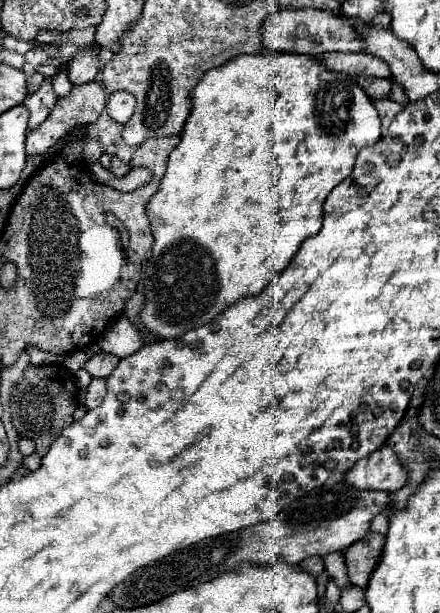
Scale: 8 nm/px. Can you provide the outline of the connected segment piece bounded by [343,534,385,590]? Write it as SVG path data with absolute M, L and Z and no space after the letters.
M371 534L369 538L359 540L343 552L351 584L365 590L365 584L369 582L369 572L373 572L373 564L377 564L377 556L381 554L383 544L385 538L381 534Z

